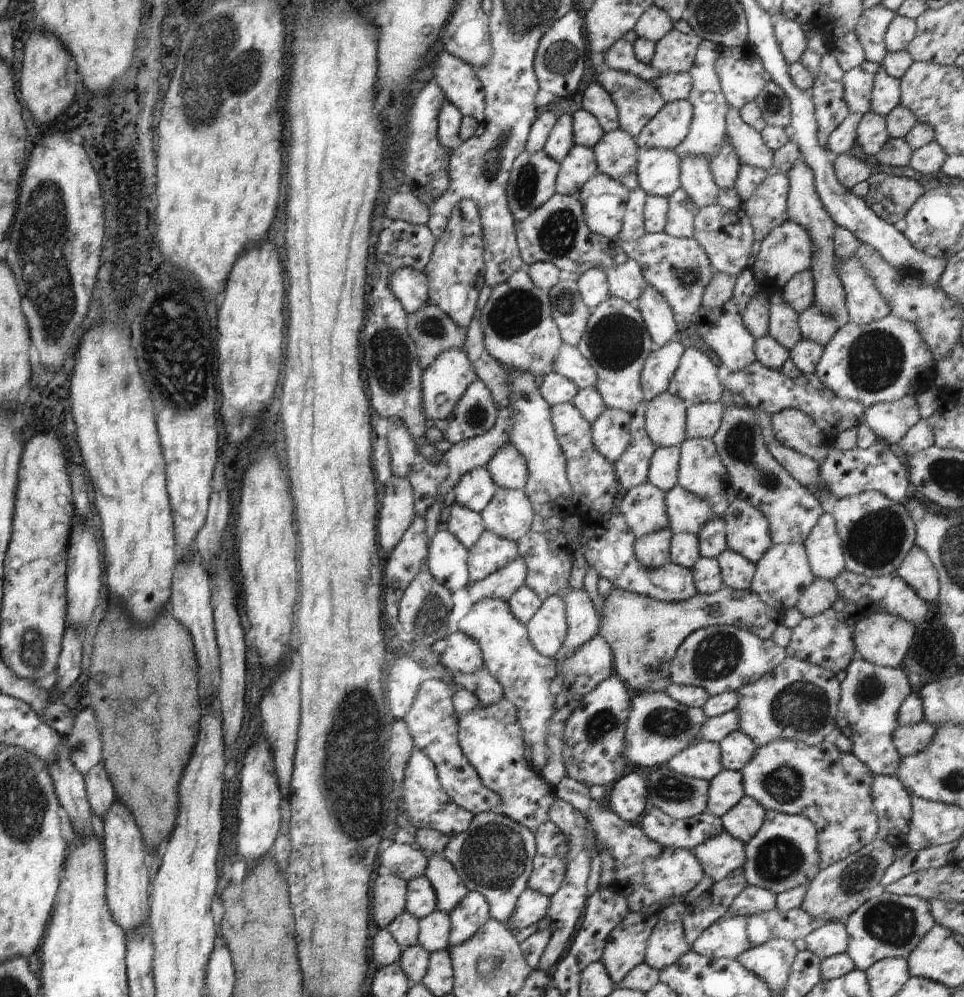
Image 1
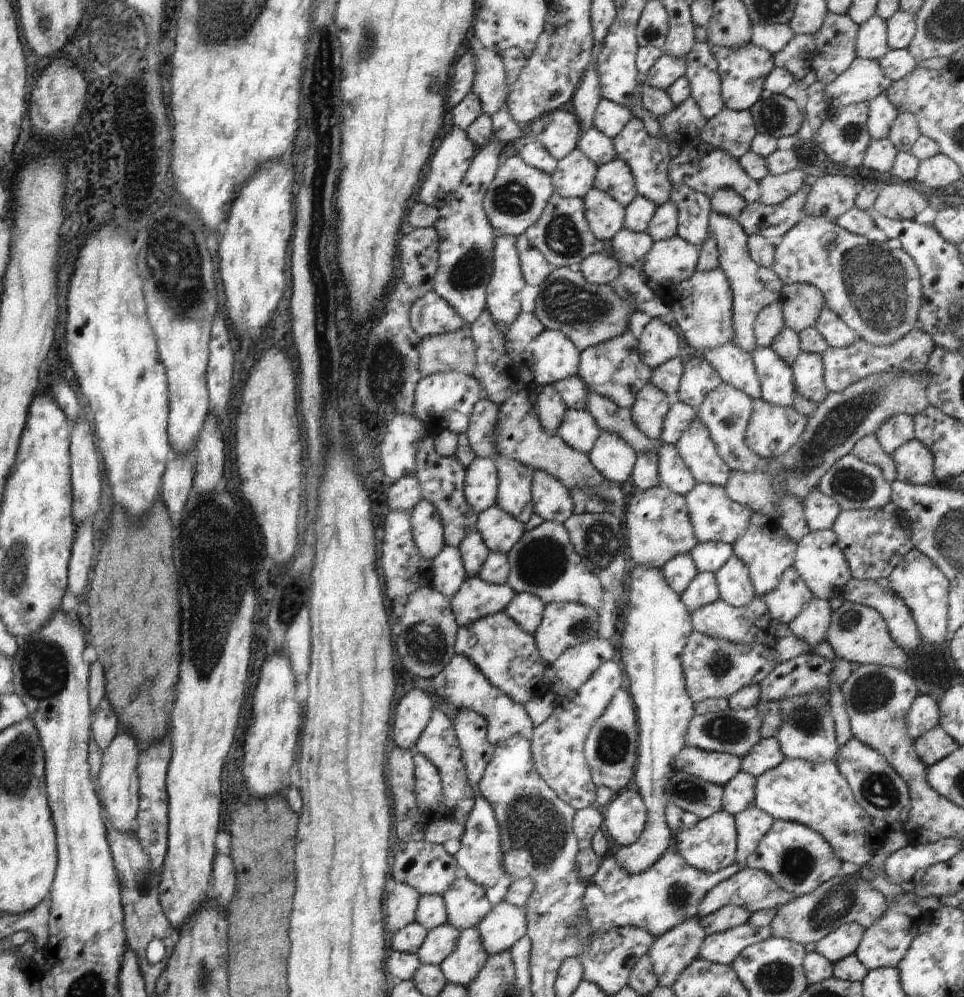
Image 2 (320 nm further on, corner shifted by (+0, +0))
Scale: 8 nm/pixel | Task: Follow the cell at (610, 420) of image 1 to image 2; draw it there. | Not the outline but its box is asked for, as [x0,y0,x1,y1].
[587,431,637,485]

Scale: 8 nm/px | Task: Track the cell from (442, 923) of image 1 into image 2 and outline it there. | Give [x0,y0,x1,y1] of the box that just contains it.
[416,924,460,967]

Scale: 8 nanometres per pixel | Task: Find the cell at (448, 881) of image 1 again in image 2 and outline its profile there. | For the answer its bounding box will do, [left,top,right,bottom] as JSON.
[442,877,493,931]

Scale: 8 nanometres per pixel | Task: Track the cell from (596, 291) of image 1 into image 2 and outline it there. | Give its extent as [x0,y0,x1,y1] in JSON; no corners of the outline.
[578,253,621,285]

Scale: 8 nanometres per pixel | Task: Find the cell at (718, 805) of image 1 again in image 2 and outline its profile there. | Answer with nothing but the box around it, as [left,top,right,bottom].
[722,770,755,816]

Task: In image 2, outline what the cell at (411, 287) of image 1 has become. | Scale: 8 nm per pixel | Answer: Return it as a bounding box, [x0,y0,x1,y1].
[409,291,470,338]

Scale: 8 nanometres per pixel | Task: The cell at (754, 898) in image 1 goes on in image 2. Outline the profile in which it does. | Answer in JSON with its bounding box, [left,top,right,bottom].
[698,905,752,936]

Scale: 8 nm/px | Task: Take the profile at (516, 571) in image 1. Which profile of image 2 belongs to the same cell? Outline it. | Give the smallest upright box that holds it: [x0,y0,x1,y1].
[451,577,514,627]

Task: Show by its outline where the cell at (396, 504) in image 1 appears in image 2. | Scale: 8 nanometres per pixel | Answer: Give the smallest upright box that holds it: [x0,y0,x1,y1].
[380,510,432,606]

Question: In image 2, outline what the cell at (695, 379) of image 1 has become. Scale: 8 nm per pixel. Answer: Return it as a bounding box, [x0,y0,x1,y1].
[677,357,722,409]

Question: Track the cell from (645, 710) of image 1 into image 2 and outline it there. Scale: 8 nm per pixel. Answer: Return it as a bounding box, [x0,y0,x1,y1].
[684,707,763,758]

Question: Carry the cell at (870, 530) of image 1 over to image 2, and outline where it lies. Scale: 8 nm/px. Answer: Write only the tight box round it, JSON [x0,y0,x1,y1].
[831,500,914,580]

